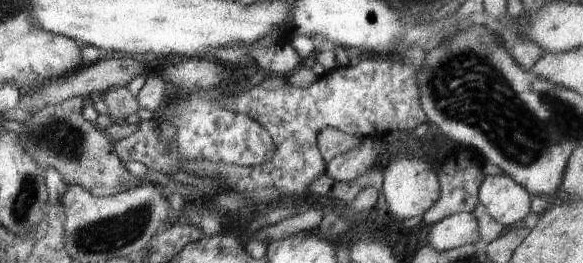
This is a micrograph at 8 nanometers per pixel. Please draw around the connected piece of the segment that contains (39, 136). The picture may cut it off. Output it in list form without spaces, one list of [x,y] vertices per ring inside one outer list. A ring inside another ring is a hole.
[[[89,95],[78,96],[56,105],[35,109],[31,118],[23,123],[27,124],[29,132],[16,134],[16,137],[41,170],[56,168],[67,186],[75,183],[96,197],[108,197],[116,192],[133,189],[141,181],[123,166],[117,157],[113,141],[97,128],[95,122],[83,118],[81,110],[92,98]]]

